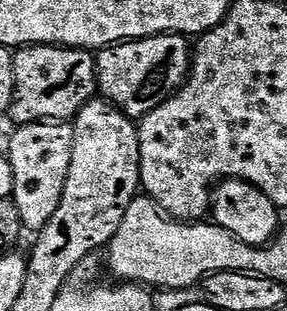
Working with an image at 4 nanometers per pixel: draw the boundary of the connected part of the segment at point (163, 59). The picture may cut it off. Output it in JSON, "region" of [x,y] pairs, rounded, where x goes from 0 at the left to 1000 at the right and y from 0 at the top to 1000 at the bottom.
{"region":[[[547,109],[526,122],[474,122],[463,135],[415,135],[404,148],[362,148],[352,161],[338,164],[334,196],[341,203],[341,302],[352,305],[366,325],[387,328],[408,354],[425,354],[470,386],[491,386],[516,360],[530,360],[540,347],[564,331],[585,305],[610,302],[620,286],[648,267],[648,248],[662,241],[662,193],[669,183],[669,135],[652,113],[641,109]]]}

